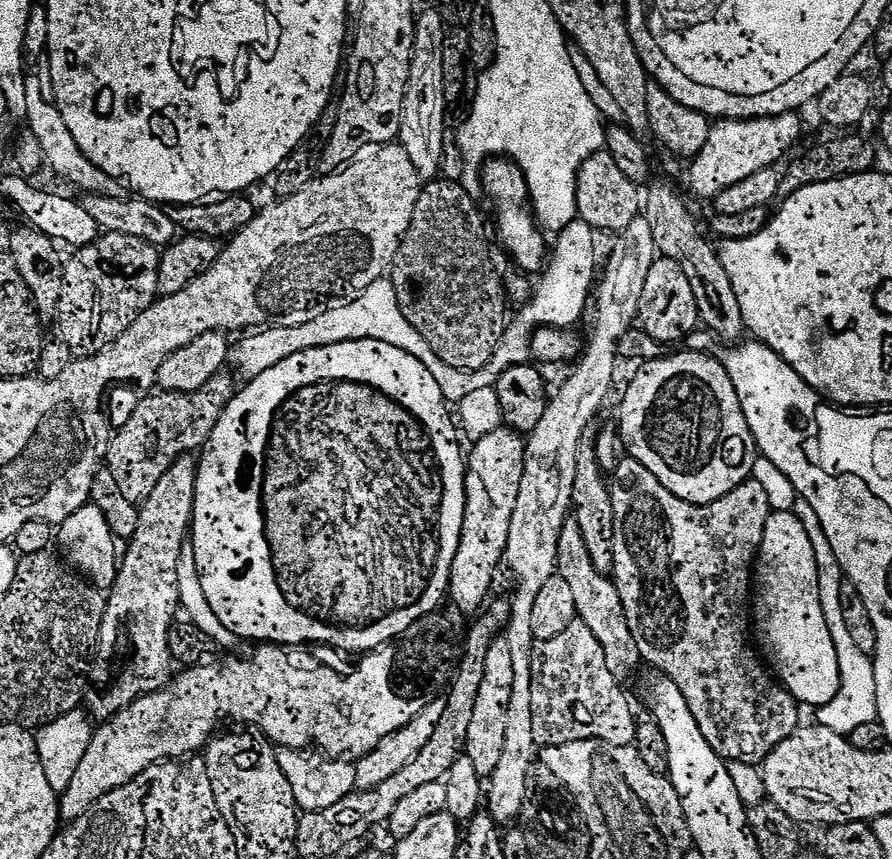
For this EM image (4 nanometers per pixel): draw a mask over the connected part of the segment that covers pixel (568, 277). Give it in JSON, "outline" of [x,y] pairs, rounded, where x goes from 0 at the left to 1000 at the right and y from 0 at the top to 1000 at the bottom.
{"outline":[[[647,254],[639,258],[623,276],[614,300],[613,310],[609,313],[607,324],[609,331],[602,332],[600,342],[593,353],[584,355],[573,367],[568,384],[576,384],[576,400],[583,400],[591,405],[583,410],[583,414],[576,412],[576,425],[587,425],[595,420],[593,396],[604,382],[645,381],[646,375],[655,363],[655,354],[659,349],[660,335],[670,317],[668,310],[674,311],[678,302],[686,297],[691,286],[694,271],[688,268],[664,265],[652,255]]]}

